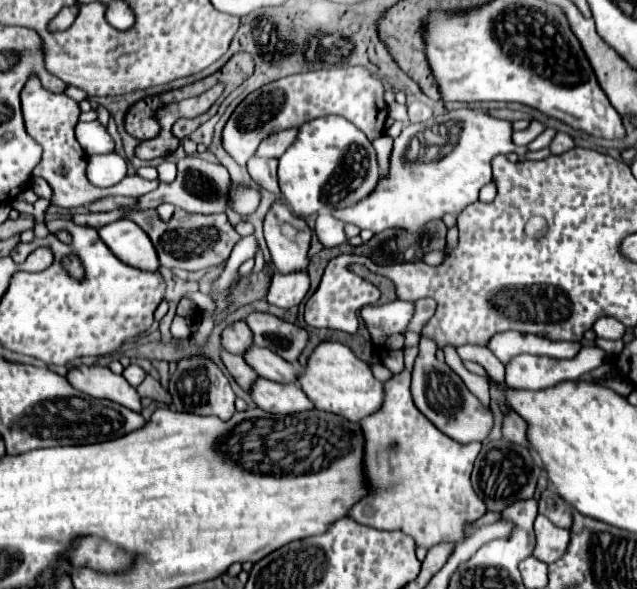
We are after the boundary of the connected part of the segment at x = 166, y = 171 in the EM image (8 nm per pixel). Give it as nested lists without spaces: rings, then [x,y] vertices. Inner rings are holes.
[[[165,159],[165,161],[157,167],[157,171],[159,171],[159,181],[173,181],[175,175],[177,175],[177,167],[175,167],[175,163],[169,161],[169,159]]]

